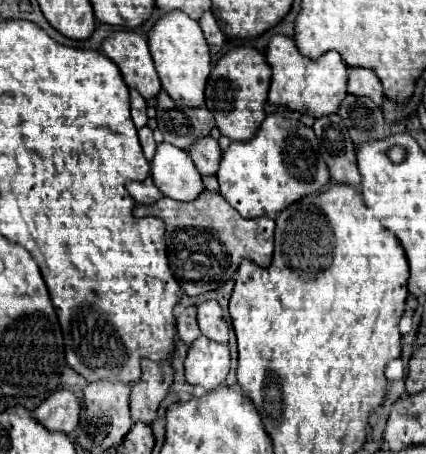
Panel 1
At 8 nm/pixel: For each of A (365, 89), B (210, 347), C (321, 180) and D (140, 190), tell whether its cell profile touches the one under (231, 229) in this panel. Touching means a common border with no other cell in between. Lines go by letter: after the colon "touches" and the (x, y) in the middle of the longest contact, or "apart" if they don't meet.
A: apart
B: apart
C: touches (239, 213)
D: touches (150, 203)

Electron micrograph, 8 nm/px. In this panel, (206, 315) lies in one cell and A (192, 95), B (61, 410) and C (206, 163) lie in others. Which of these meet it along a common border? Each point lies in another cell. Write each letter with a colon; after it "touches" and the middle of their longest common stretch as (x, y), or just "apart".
A: apart
B: apart
C: apart

